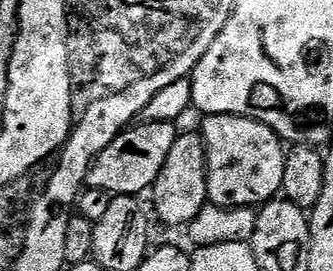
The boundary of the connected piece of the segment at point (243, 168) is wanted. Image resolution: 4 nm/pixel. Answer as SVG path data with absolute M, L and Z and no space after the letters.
M209 114L203 119L202 137L208 157L208 200L211 205L230 208L250 206L259 208L273 201L284 188L285 143L269 126L252 118L239 118L237 114Z

